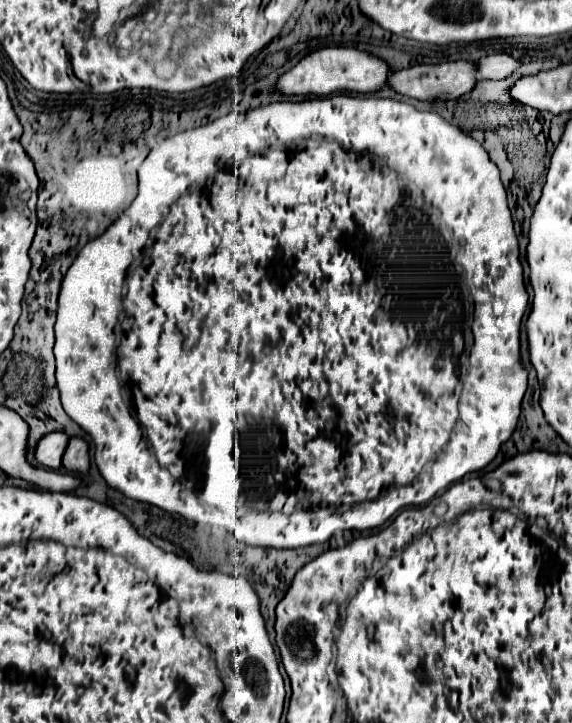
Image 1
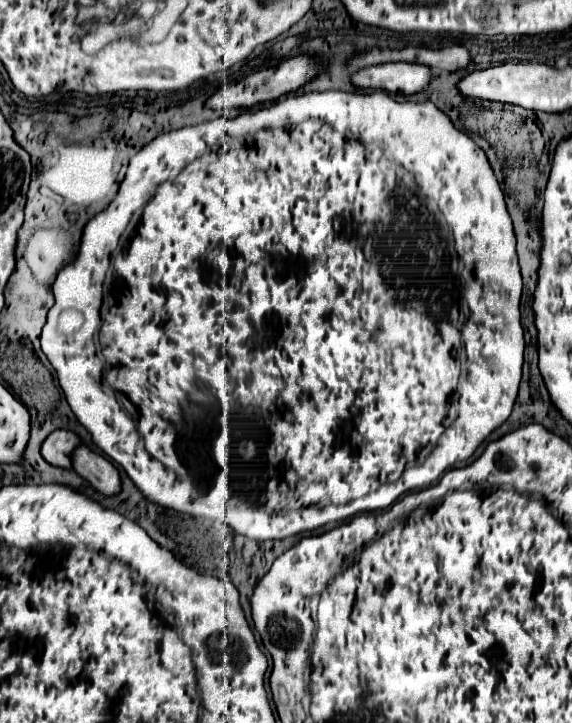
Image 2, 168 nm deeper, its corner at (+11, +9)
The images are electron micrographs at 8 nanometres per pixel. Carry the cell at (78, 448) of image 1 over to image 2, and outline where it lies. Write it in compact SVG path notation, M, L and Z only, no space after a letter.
M84 444L76 446L72 452L72 468L106 496L112 496L120 490L118 470L104 456L90 452L90 448Z

